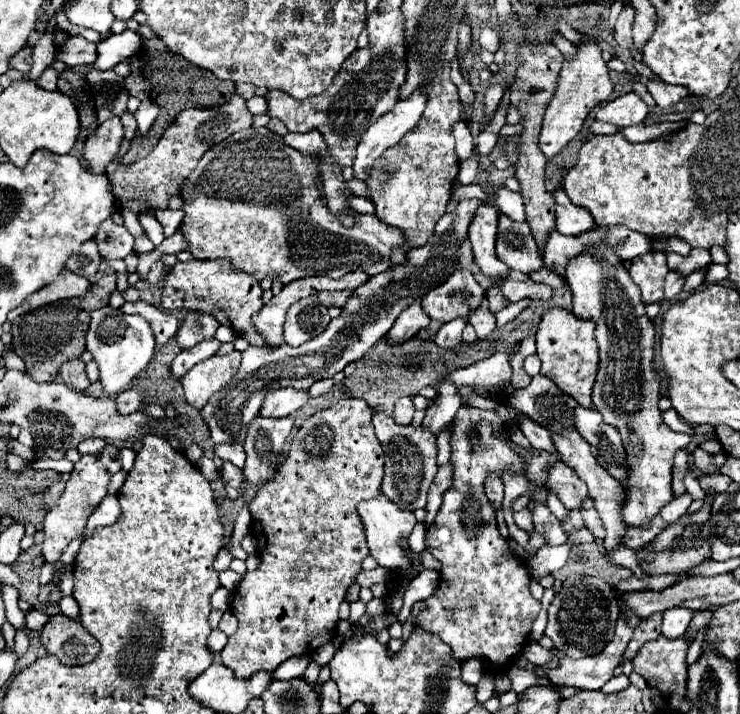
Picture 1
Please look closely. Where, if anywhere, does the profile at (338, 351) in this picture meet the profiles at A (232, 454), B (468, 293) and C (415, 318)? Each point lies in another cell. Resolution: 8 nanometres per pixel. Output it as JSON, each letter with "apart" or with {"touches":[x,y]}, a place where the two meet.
{"A":{"touches":[229,442]},"B":{"touches":[440,284]},"C":{"touches":[398,316]}}

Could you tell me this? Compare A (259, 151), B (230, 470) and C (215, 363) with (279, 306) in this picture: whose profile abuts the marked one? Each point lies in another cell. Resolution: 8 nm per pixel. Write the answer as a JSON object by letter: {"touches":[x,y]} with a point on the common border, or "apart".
{"A":{"touches":[329,276]},"B":"apart","C":"apart"}

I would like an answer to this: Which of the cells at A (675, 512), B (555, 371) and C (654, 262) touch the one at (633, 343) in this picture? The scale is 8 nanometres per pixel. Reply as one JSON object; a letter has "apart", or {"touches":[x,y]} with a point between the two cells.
{"A":{"touches":[665,504]},"B":{"touches":[597,352]},"C":{"touches":[636,286]}}

